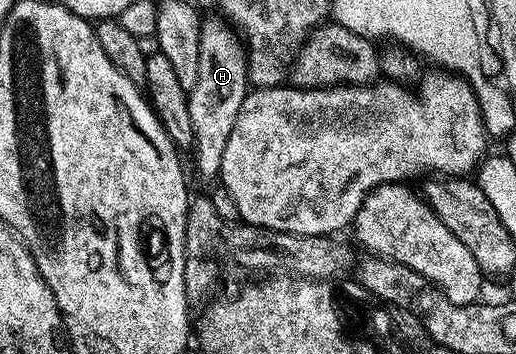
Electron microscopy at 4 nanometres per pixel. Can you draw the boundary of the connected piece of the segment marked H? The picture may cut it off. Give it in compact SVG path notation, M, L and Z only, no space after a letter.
M216 21L201 22L198 81L194 81L194 89L187 92L196 151L196 171L202 178L213 180L219 176L222 153L226 153L226 141L230 141L230 129L234 129L242 101L250 90L248 59L243 44L225 24L222 25Z

